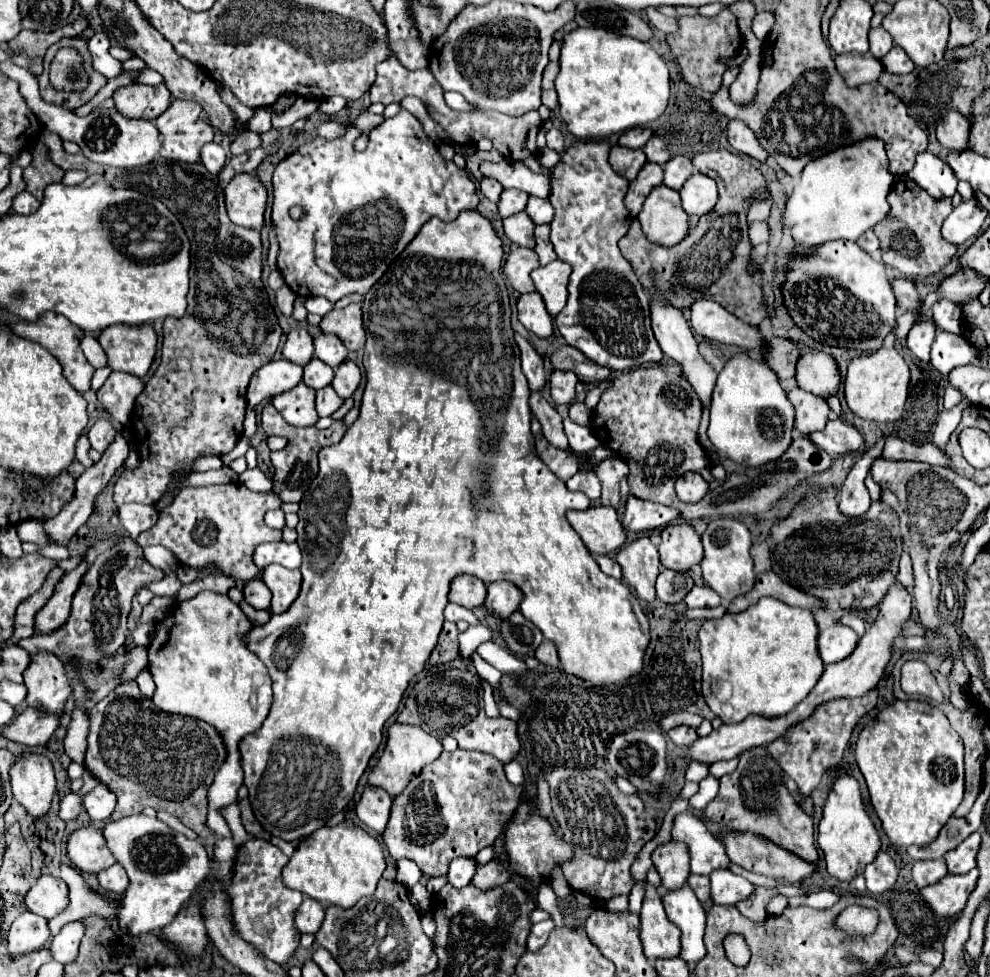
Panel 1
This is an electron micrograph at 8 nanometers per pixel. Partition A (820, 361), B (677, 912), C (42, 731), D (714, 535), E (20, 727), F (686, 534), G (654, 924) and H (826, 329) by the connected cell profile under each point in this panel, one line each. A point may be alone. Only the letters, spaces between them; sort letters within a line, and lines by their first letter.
A
B
C E
D
F
G
H

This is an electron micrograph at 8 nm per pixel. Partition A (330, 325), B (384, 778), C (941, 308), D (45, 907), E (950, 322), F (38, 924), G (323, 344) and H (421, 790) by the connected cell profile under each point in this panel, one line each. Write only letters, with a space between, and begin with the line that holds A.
A
B
C E
D
F
G
H

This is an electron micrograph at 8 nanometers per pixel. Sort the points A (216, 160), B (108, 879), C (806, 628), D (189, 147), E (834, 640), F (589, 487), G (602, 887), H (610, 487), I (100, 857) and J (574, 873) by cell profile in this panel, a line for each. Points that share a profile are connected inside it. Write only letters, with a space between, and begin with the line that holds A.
A
B
C
D
E
F
G J
H
I

